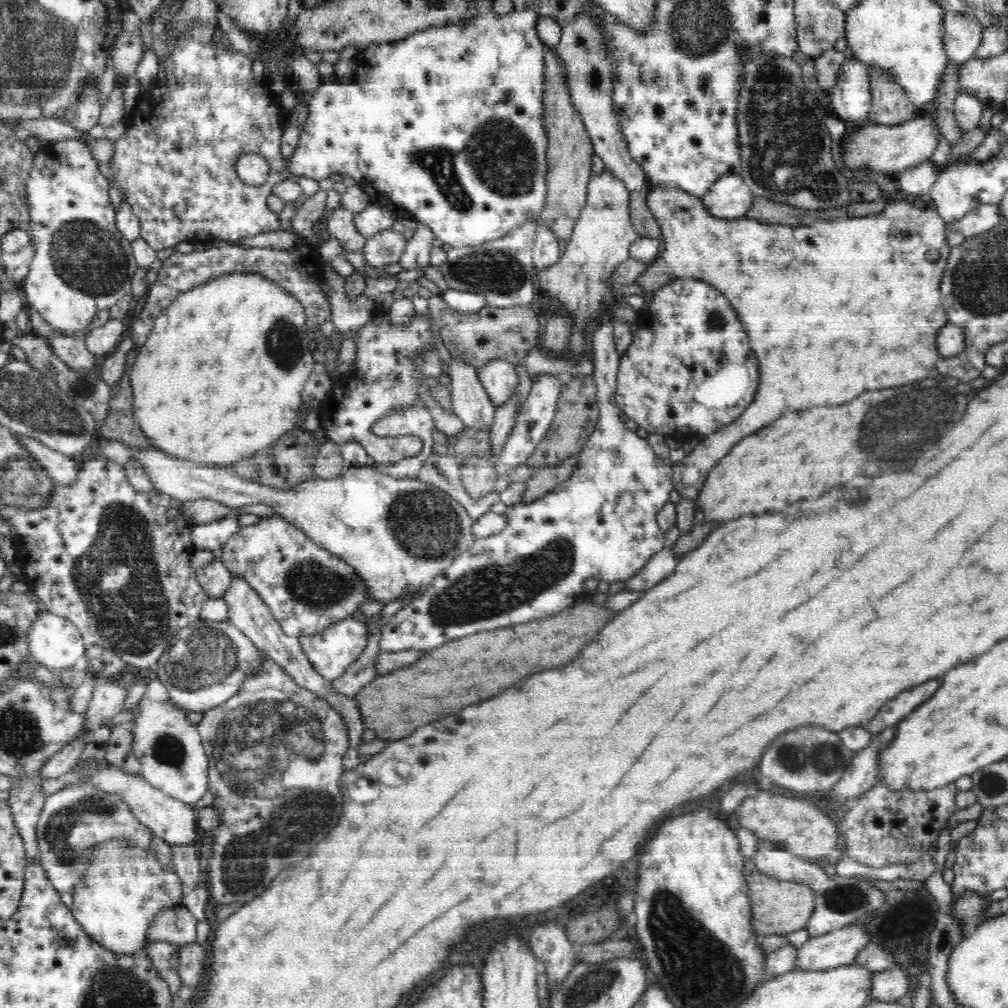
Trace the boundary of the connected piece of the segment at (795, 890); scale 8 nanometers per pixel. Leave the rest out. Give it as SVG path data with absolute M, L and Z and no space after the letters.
M754 872L747 876L750 886L751 911L753 912L754 932L763 935L786 935L800 931L806 926L816 907L813 889L796 881L783 881L764 873Z

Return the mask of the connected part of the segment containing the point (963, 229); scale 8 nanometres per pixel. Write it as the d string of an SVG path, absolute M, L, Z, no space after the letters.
M981 204L976 209L968 212L960 220L945 224L946 229L955 229L965 238L988 232L995 226L1006 226L1006 219L998 211L998 204Z

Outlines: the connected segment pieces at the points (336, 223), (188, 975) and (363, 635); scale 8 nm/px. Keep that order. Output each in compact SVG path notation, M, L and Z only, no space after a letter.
M338 202L338 206L334 207L332 214L327 218L328 234L342 241L344 254L349 250L363 248L367 241L366 237L356 230L355 215Z
M192 942L180 948L180 962L178 962L178 972L181 982L191 987L193 990L198 990L202 976L206 972L206 962L208 962L208 954L206 954L206 947Z
M352 617L339 620L320 633L299 637L299 645L313 669L332 683L333 680L340 679L347 668L363 654L369 642L368 632L366 623Z

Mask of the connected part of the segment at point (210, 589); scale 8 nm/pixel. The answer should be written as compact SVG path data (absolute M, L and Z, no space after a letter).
M213 560L208 565L194 571L198 586L209 597L220 599L233 582L233 575L221 560Z

